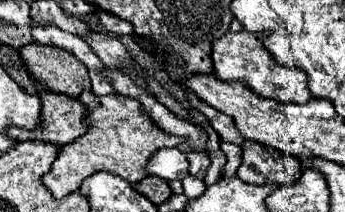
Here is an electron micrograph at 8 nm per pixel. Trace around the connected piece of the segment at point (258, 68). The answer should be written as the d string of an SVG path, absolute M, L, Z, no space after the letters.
M239 31L239 33L225 33L217 41L213 41L213 67L215 75L221 81L239 81L245 83L255 95L275 99L275 101L289 101L289 103L307 103L311 99L307 75L297 67L287 67L277 63L263 47L259 33Z

